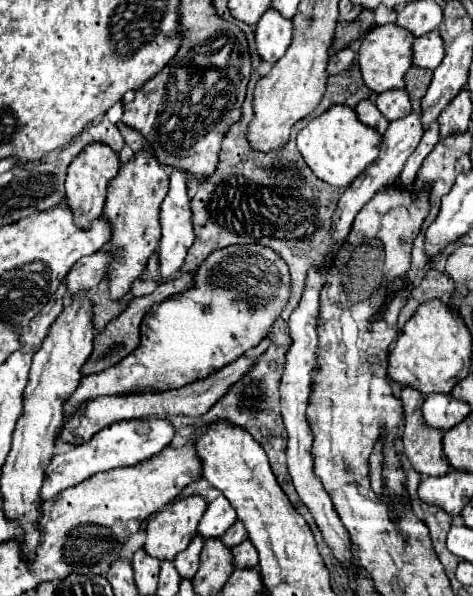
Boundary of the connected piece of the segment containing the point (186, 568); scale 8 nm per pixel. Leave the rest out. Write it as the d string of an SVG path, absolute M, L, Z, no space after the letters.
M196 535L190 541L190 545L182 553L178 553L178 557L174 557L174 565L176 565L178 573L180 573L180 577L186 577L186 579L194 577L194 573L198 571L202 545L204 545L204 539L200 535Z

